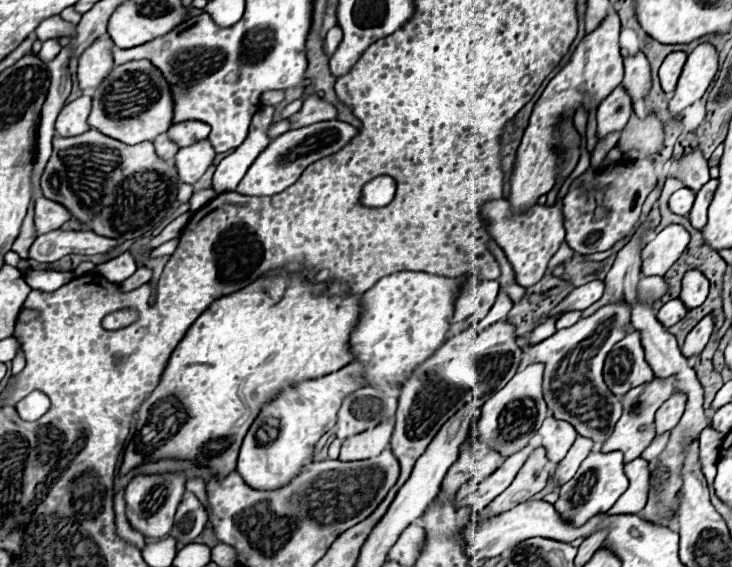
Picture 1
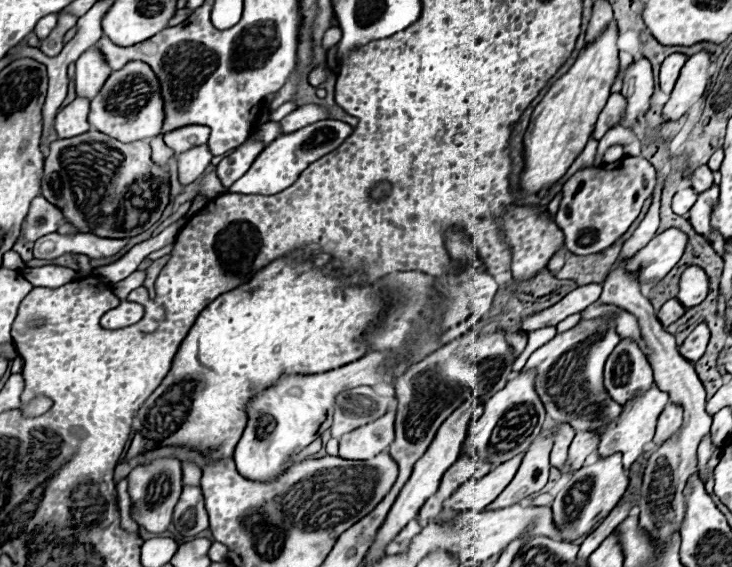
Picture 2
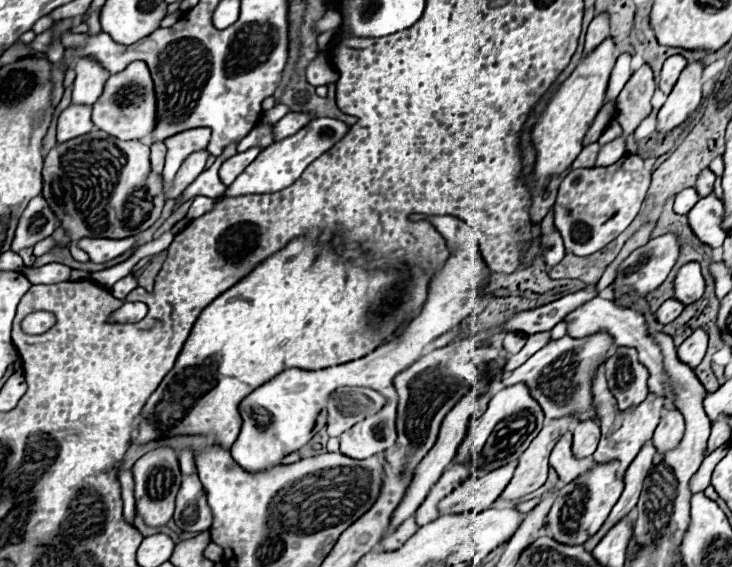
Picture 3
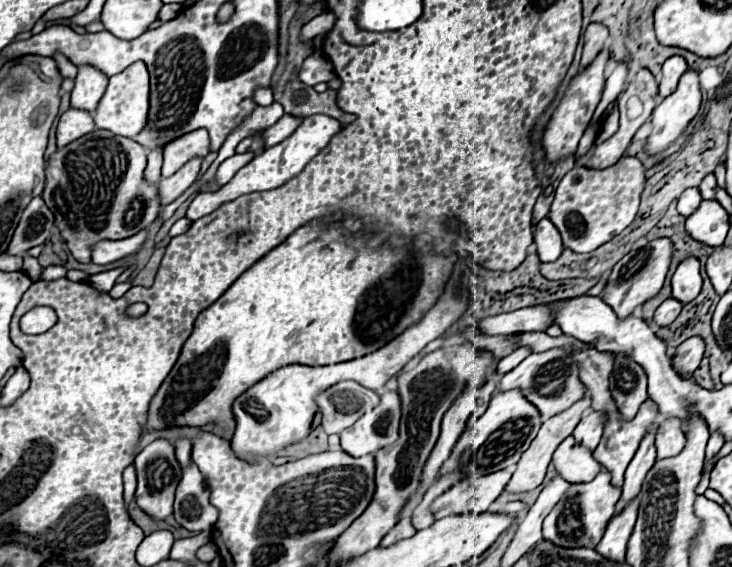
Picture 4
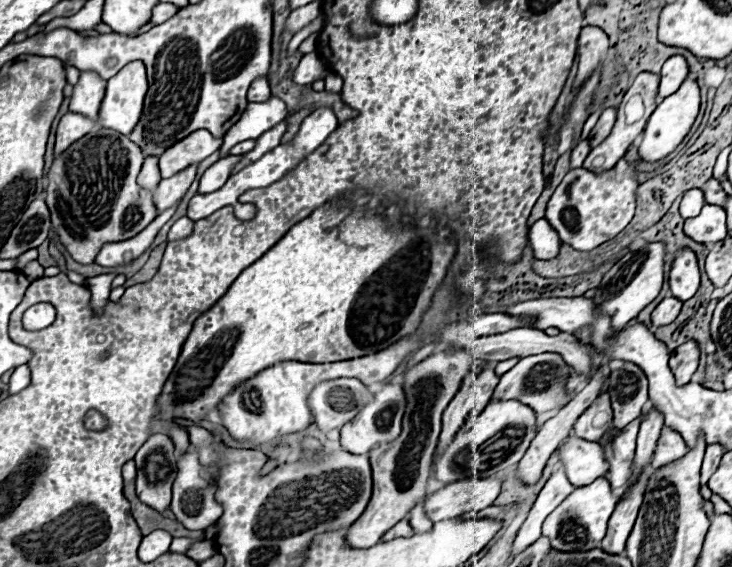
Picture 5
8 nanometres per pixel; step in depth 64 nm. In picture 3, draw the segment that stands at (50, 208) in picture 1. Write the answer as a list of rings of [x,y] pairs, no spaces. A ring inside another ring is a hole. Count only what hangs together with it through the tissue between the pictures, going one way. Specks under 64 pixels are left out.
[[[42,196],[32,198],[20,218],[16,238],[12,242],[12,250],[20,252],[22,248],[34,246],[36,242],[48,238],[58,226],[60,226],[60,220],[48,208],[48,202]]]

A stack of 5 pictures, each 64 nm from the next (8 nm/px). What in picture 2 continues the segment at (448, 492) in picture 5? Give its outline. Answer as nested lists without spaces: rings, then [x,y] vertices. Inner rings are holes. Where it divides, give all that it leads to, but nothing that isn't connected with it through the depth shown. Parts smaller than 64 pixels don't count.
[[[524,454],[514,456],[512,460],[500,464],[496,470],[486,474],[484,478],[466,482],[444,502],[444,508],[458,510],[458,512],[460,510],[462,512],[464,510],[484,510],[510,484],[522,458],[524,458]]]

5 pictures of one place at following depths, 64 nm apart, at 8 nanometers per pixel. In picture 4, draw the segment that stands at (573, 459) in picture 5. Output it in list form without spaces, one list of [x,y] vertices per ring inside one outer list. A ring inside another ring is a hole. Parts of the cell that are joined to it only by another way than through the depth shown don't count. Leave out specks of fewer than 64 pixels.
[[[568,436],[566,440],[560,442],[560,446],[556,448],[556,452],[552,456],[552,464],[554,464],[556,472],[560,476],[564,476],[564,480],[568,480],[570,484],[580,484],[580,482],[592,480],[602,468],[602,464],[596,462],[592,454],[586,454],[584,448],[576,446],[572,436]]]

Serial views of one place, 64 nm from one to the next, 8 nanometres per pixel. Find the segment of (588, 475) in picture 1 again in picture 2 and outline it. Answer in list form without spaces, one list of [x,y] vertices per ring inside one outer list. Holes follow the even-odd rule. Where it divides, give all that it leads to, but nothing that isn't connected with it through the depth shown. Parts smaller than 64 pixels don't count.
[[[620,452],[606,456],[606,458],[596,456],[596,462],[584,464],[578,472],[574,472],[570,482],[558,492],[558,496],[552,504],[554,522],[560,528],[564,540],[572,542],[580,536],[590,534],[596,528],[596,524],[600,520],[604,520],[608,516],[608,512],[618,504],[618,500],[622,498],[626,488],[628,488],[628,476],[626,476],[626,470],[622,468]]]

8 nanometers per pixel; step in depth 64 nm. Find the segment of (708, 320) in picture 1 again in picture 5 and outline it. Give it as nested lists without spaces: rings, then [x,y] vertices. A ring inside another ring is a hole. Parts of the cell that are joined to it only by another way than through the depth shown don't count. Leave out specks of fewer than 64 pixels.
[[[688,340],[680,348],[676,348],[676,352],[670,356],[670,368],[672,368],[674,376],[676,376],[676,382],[678,384],[690,382],[692,374],[698,368],[698,362],[700,362],[698,342]]]

